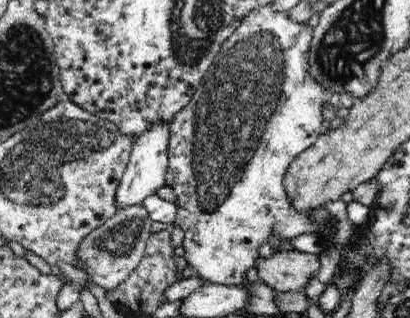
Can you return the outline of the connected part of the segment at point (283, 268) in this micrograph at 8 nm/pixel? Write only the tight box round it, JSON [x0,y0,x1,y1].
[254,247,321,291]

